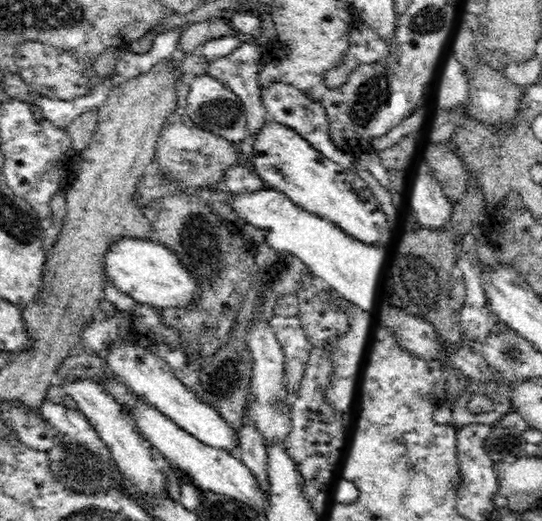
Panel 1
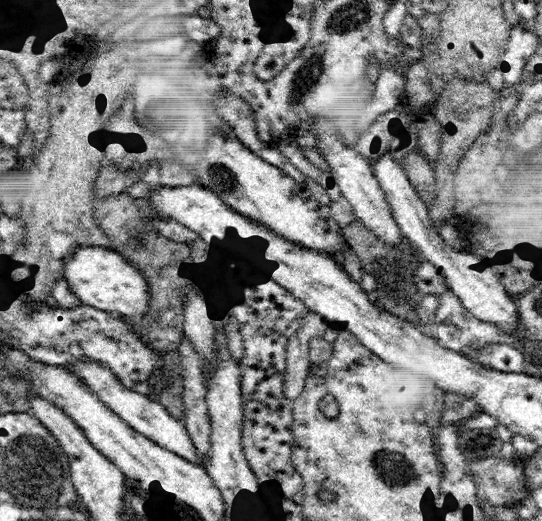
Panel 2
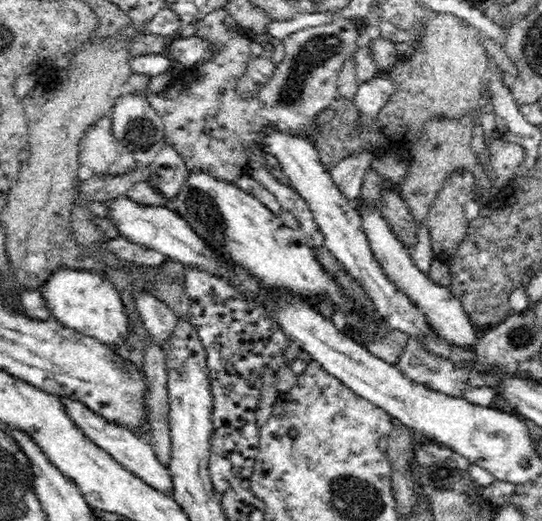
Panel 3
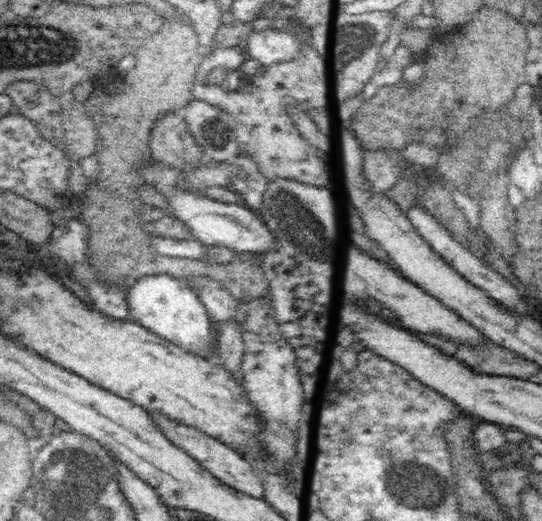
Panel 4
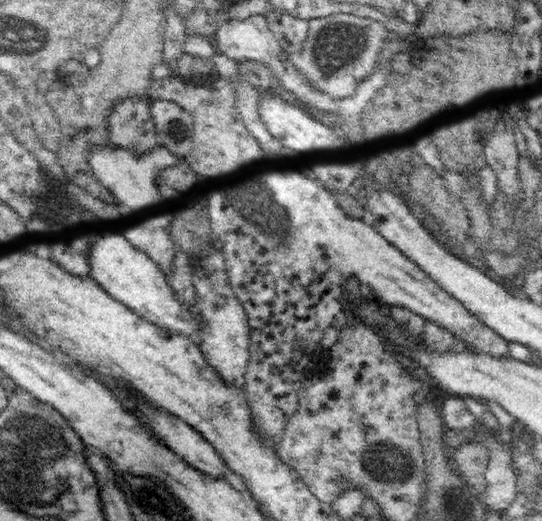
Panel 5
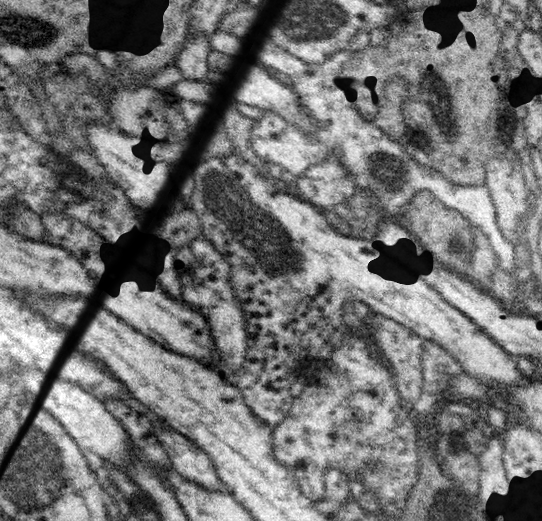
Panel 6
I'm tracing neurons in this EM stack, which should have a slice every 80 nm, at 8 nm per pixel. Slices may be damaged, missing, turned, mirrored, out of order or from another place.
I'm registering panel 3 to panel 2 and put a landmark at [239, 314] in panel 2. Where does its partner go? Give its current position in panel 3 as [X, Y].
[206, 337]

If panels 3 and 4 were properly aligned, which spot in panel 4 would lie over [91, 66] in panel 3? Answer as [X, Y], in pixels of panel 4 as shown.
[155, 68]

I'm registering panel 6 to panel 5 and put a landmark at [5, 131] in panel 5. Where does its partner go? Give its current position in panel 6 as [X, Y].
[9, 121]

